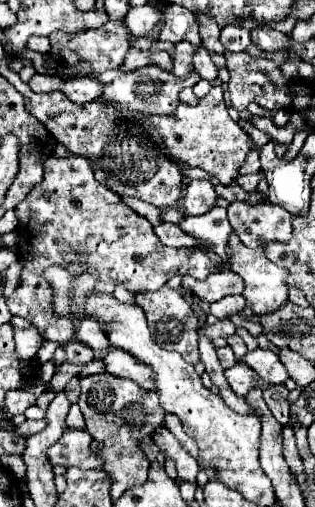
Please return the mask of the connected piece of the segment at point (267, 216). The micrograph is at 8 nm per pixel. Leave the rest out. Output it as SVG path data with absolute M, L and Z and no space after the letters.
M232 202L228 206L228 220L248 248L258 248L270 240L288 242L292 236L292 216L270 202Z

